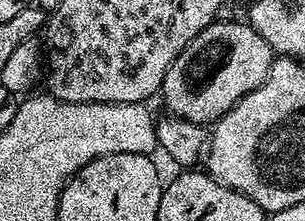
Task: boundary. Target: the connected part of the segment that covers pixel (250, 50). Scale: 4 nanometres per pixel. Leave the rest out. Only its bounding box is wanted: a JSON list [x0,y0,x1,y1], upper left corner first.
[160,21,276,124]

